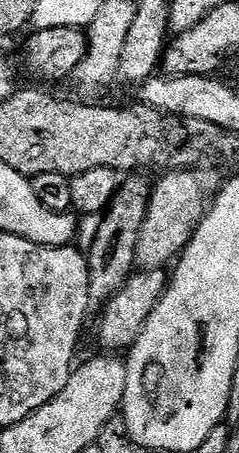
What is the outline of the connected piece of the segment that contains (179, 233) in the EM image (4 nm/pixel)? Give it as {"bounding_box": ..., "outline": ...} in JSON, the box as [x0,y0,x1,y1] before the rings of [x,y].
{"bounding_box":[135,168,221,271],"outline":[[[175,168],[164,173],[159,183],[156,181],[152,185],[149,208],[135,253],[135,265],[140,271],[170,267],[191,242],[199,221],[206,214],[207,207],[211,205],[221,185],[217,171],[203,169],[207,168]]]}

